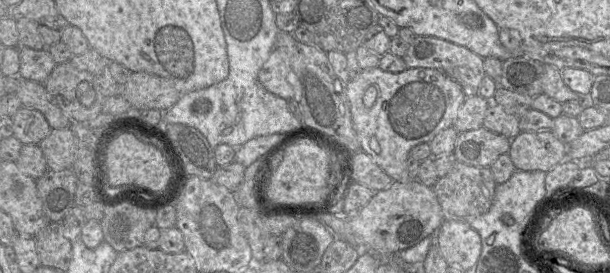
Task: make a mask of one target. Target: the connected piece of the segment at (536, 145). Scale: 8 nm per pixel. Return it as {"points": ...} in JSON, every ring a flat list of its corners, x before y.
{"points":[[551,130,520,131,511,139,508,154,516,170,548,172,567,158,567,148]]}

